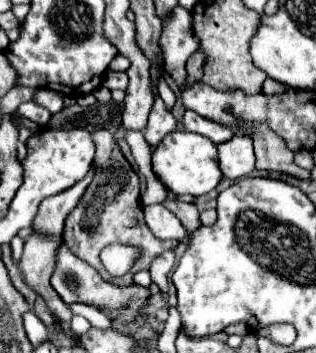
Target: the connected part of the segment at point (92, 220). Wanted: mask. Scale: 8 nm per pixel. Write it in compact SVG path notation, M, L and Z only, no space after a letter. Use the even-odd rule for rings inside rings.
M97 130L93 134L95 140L95 162L101 164L97 170L97 176L93 178L93 184L89 184L85 196L77 204L77 208L67 216L65 220L65 230L63 230L63 240L69 246L69 250L79 256L81 260L89 262L93 268L99 270L99 274L105 280L111 280L117 286L127 286L133 284L133 272L147 270L151 266L151 260L163 254L165 250L173 250L179 242L177 240L159 240L153 236L149 226L143 220L143 208L139 202L139 178L129 166L129 162L123 158L121 150L117 144L113 144L113 136L109 130ZM109 244L127 244L139 248L139 258L133 264L133 268L121 276L113 278L101 264L99 252L109 246Z

